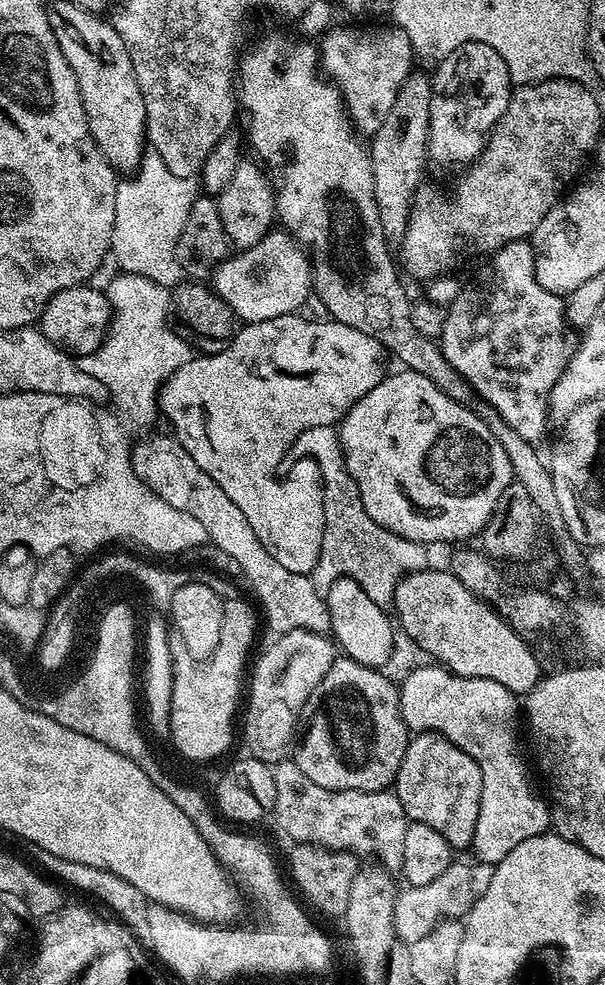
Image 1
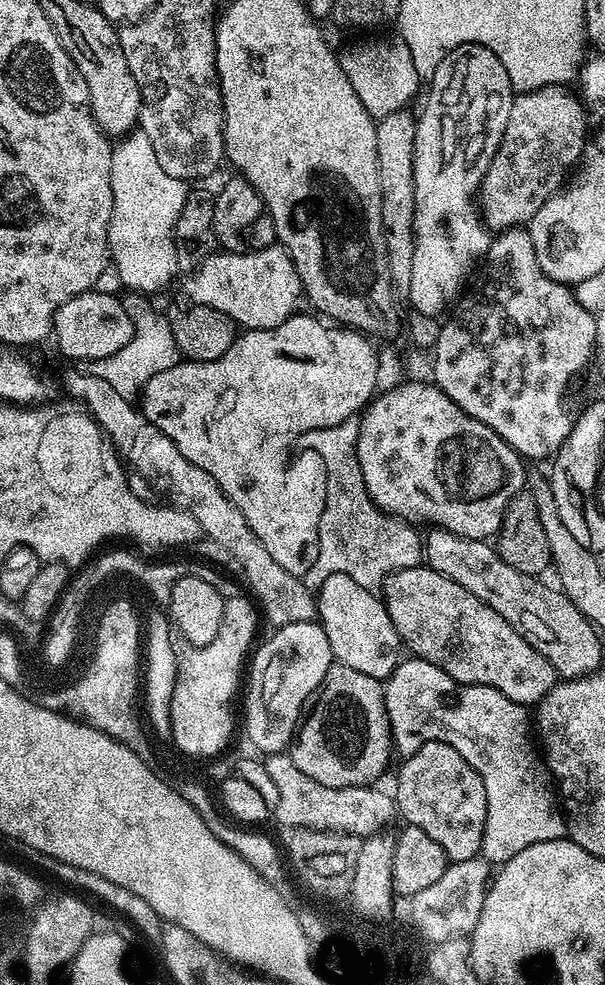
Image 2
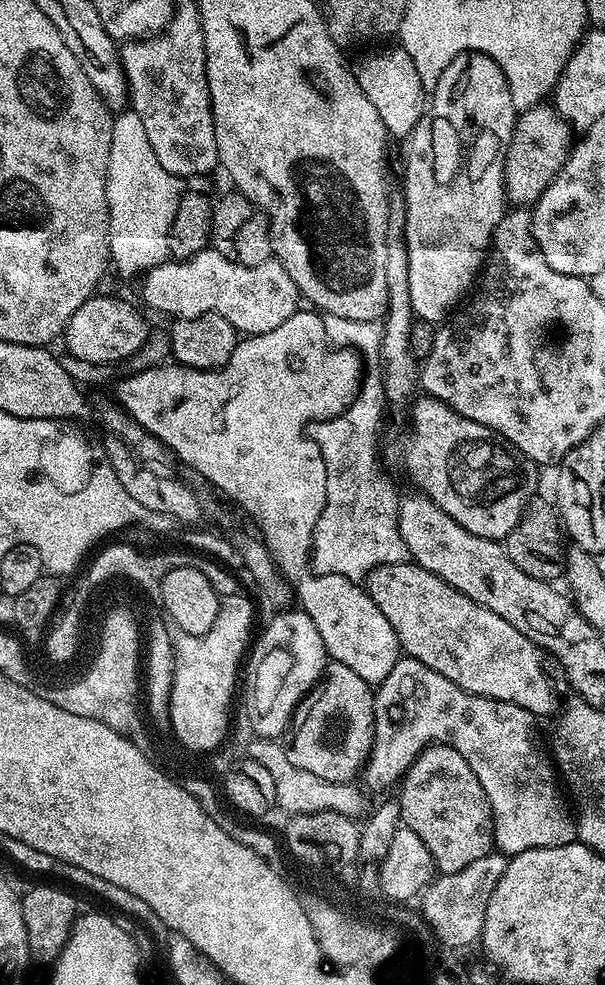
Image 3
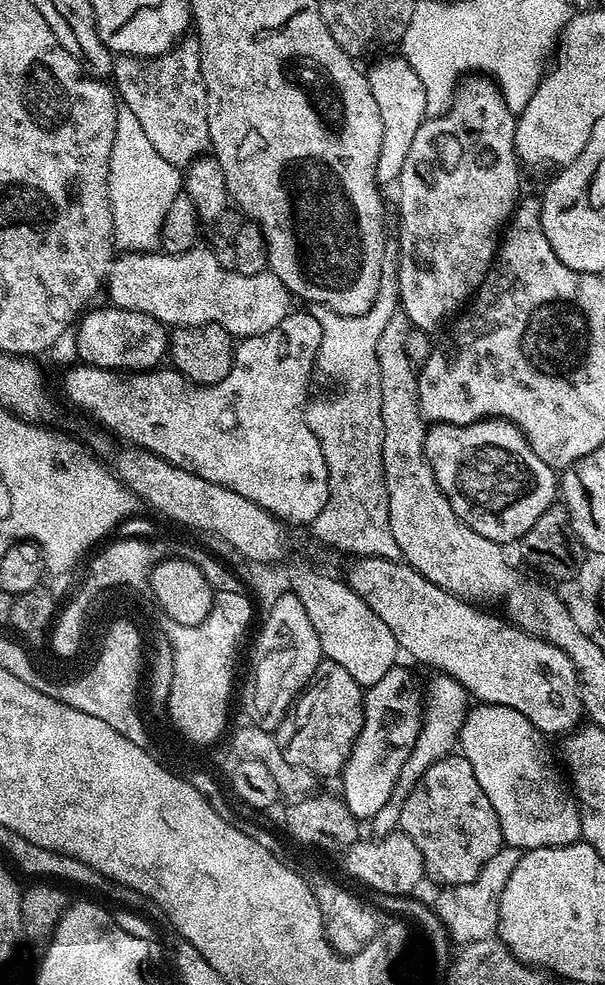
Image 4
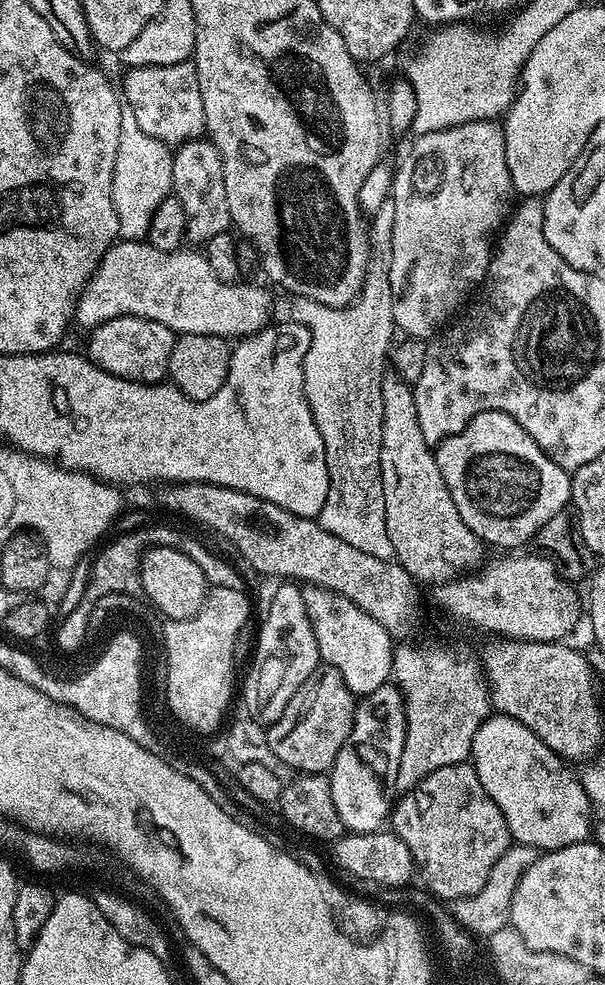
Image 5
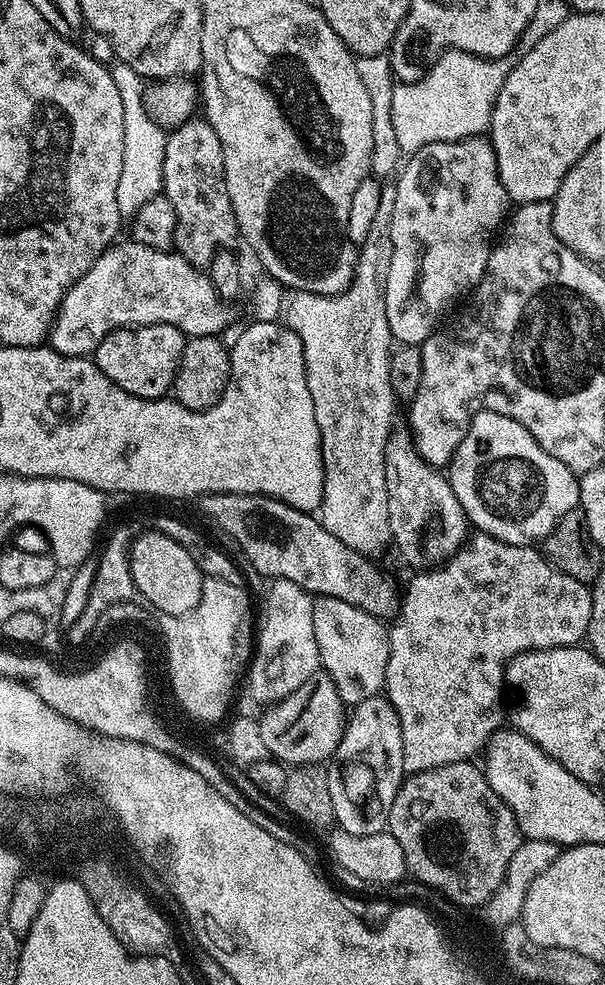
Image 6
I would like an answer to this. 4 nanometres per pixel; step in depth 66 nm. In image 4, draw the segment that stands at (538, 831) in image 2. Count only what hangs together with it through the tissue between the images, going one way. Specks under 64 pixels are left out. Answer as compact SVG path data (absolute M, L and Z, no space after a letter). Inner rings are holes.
M393 666L378 678L378 682L367 685L362 730L338 777L344 805L361 822L368 822L386 805L394 782L398 782L398 770L402 770L402 762L410 758L410 750L414 750L414 742L420 733L422 688L416 685L410 669L400 667ZM477 703L468 709L458 748L474 766L474 778L478 778L478 786L482 786L494 814L498 814L507 847L553 848L581 839L580 805L557 757L555 760L548 753L547 743L534 722L526 714L518 714L518 710L510 710L510 706Z

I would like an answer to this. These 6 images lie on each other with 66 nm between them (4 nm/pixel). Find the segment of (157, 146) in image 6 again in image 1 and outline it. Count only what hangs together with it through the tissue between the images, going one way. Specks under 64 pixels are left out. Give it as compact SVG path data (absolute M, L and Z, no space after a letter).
M145 151L135 172L116 185L110 256L120 263L119 271L150 278L150 282L158 282L169 290L181 283L176 243L197 195L195 179L187 180L178 178L178 174L170 174L170 170L166 170L166 162L162 162L156 152Z

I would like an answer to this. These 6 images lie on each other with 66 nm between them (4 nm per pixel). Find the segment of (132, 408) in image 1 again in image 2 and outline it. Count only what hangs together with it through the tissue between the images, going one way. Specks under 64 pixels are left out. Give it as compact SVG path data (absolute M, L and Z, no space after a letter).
M132 294L127 297L126 307L132 321L134 322L134 334L122 350L116 354L110 354L110 358L99 361L98 375L106 378L118 394L129 398L135 397L143 389L143 386L154 374L162 374L162 370L170 370L178 362L178 349L172 337L172 325L169 317L159 316L150 305L147 304L145 297L140 294Z

